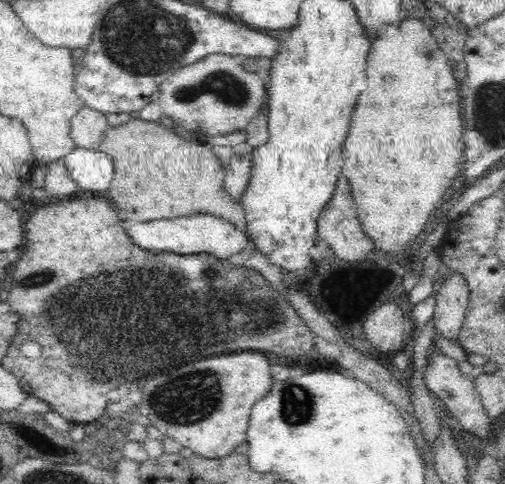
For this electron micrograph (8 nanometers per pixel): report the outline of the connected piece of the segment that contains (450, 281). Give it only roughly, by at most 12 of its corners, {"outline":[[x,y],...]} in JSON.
{"outline":[[452,272],[433,297],[437,337],[457,342],[469,287]]}

